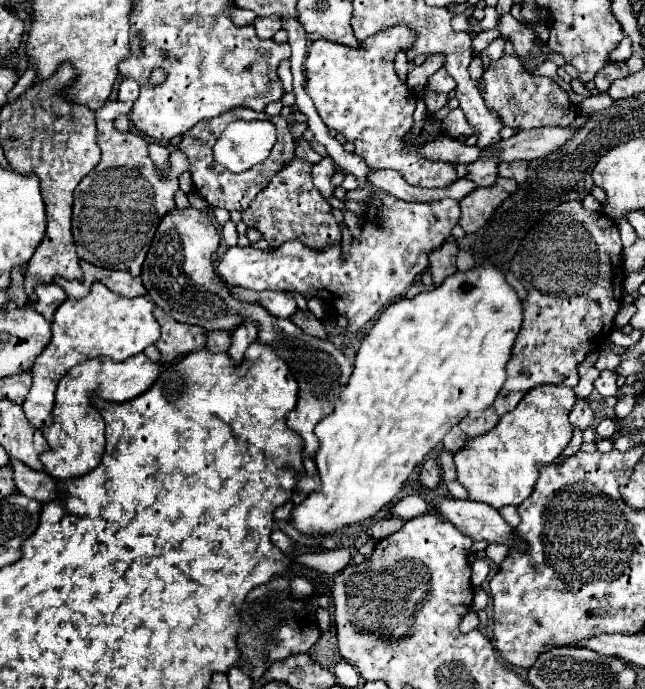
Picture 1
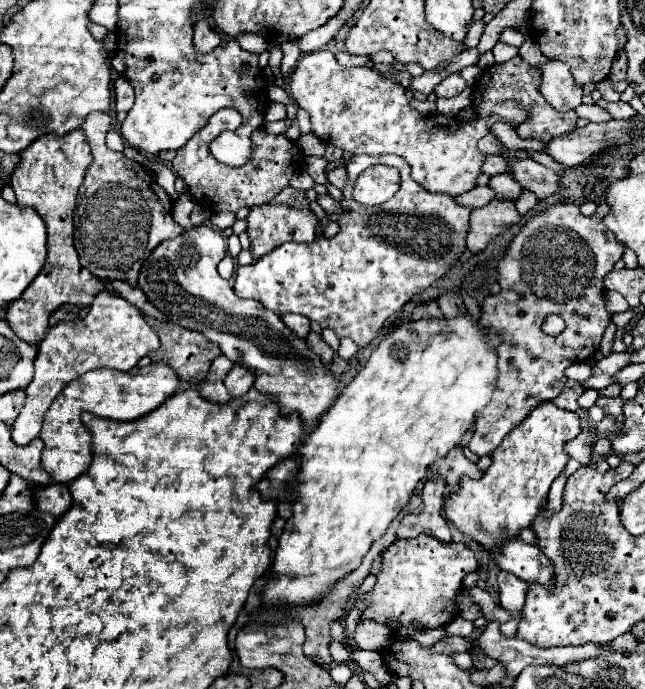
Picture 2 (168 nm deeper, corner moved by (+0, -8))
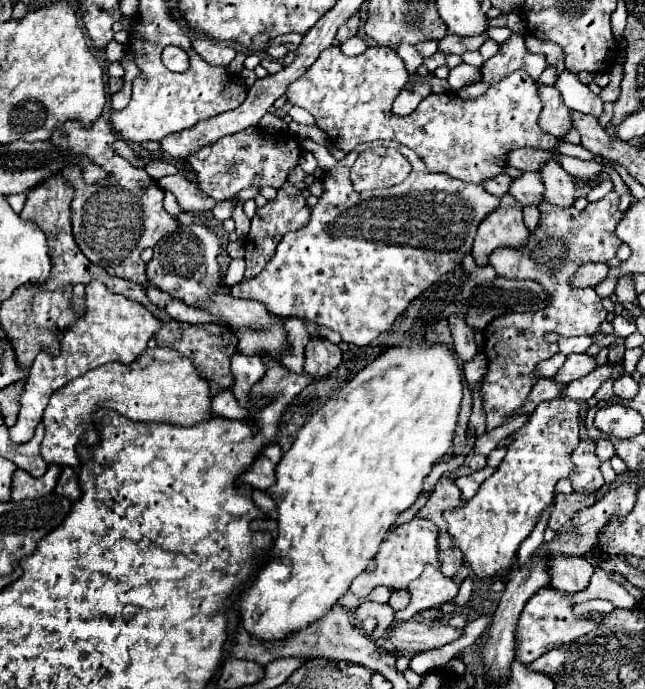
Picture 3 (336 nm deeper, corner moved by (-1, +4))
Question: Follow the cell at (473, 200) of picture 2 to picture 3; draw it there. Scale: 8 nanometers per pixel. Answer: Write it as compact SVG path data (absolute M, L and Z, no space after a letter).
M500 174L500 176L496 176L496 178L492 178L492 180L486 180L482 186L492 194L492 196L498 196L498 198L502 198L504 194L508 194L508 190L510 190L510 176L508 174Z

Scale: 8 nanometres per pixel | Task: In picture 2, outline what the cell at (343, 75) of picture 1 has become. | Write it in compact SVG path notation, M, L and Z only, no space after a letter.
M329 50L301 56L291 74L289 94L299 108L309 112L313 134L323 142L351 154L397 154L411 166L413 180L417 180L421 188L449 196L459 196L475 186L475 178L481 174L483 164L477 142L489 132L489 126L497 120L515 126L527 118L515 102L505 102L495 106L491 118L463 122L456 117L437 115L437 124L433 126L431 118L411 108L401 84L395 84L369 68L345 68Z

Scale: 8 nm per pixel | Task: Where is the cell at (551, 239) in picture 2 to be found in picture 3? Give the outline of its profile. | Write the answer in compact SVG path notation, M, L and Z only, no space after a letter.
M612 190L598 202L590 202L582 212L572 208L560 208L550 202L542 202L540 206L540 226L530 234L528 246L522 250L514 248L498 248L490 256L490 264L494 266L498 276L504 278L530 278L540 282L550 296L548 308L540 312L524 312L524 314L508 314L496 318L486 330L486 358L488 358L488 374L482 384L484 410L486 410L486 428L492 430L504 422L508 422L512 412L520 410L536 384L536 376L532 374L540 360L546 360L558 352L556 342L546 342L546 334L554 332L558 336L580 336L580 334L596 334L598 326L606 318L606 310L600 302L600 296L594 288L574 290L568 280L572 274L586 262L608 262L616 256L618 246L622 244L614 234L618 220L622 214L618 212L620 196Z

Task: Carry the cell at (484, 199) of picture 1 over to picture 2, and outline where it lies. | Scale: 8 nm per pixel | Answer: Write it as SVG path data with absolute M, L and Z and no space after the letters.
M491 200L485 208L473 210L467 248L473 254L481 252L493 236L505 232L511 224L517 224L517 220L521 220L521 214L517 212L513 200Z

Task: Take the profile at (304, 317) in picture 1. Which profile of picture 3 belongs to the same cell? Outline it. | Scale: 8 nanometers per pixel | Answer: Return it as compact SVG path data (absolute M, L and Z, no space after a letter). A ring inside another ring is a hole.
M312 340L312 346L320 348L320 350L314 350L312 354L306 354L308 356L308 362L304 364L304 372L316 376L316 378L324 378L328 376L330 372L334 372L340 362L342 362L342 352L338 346L334 346L332 342L328 340ZM324 348L324 350L322 350Z

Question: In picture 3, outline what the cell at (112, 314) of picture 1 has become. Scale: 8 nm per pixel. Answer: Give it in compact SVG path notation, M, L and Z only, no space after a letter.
M92 280L86 286L86 312L60 336L60 354L54 358L40 352L30 368L26 388L22 392L22 408L18 422L10 428L10 440L14 444L24 444L34 436L38 422L48 406L50 396L66 386L70 380L86 374L88 370L102 366L106 362L132 364L138 354L146 348L148 340L162 328L162 322L148 312L142 304L124 298L122 294L110 292L100 280Z

